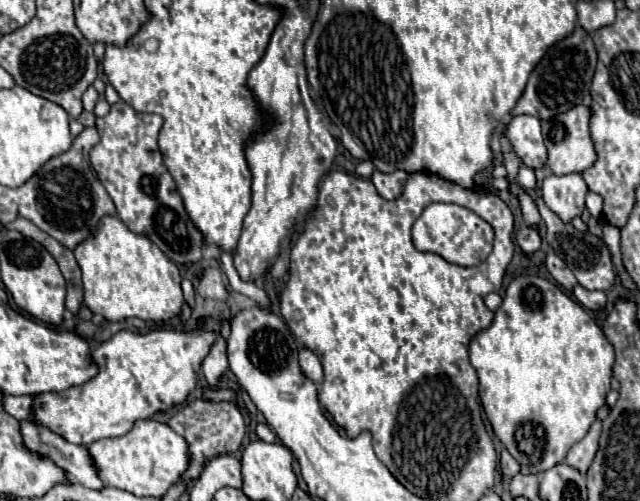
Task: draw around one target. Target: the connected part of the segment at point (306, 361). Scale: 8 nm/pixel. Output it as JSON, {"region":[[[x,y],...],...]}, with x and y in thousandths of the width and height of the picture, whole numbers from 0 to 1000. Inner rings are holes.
{"region":[[[469,695],[469,739],[491,766],[500,766],[503,762],[503,731],[500,731],[500,719],[481,695]]]}

